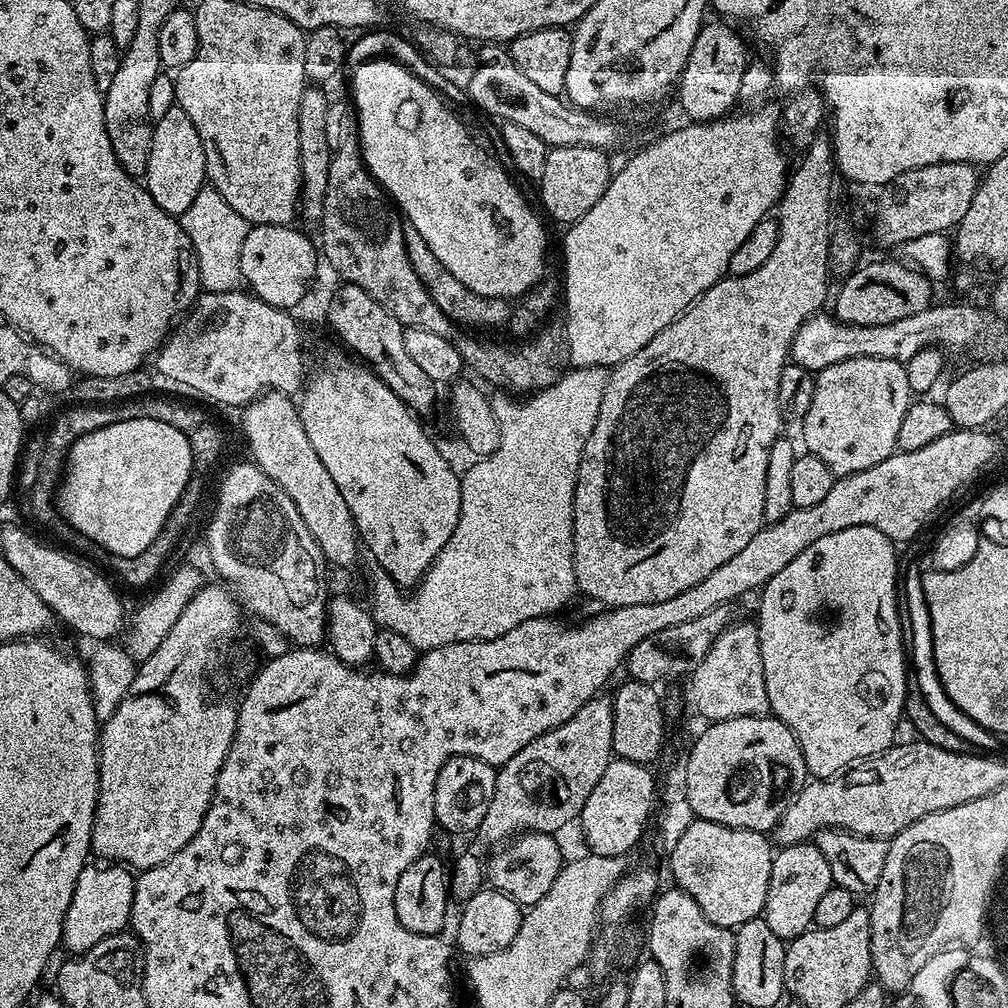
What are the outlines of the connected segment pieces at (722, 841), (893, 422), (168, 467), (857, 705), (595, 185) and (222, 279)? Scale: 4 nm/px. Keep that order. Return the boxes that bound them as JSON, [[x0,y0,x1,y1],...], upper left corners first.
[[670,818,773,930],[802,358,914,478],[58,418,193,558],[755,525,910,778],[538,144,614,226],[178,186,250,292]]

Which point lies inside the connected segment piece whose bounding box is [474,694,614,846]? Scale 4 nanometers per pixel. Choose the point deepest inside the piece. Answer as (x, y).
(545, 785)

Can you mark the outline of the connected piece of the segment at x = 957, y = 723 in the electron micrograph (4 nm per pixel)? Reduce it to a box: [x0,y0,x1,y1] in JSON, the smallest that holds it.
[902,596,998,750]

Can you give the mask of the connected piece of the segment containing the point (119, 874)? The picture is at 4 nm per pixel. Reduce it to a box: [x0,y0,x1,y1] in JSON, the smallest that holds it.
[61,864,135,955]

